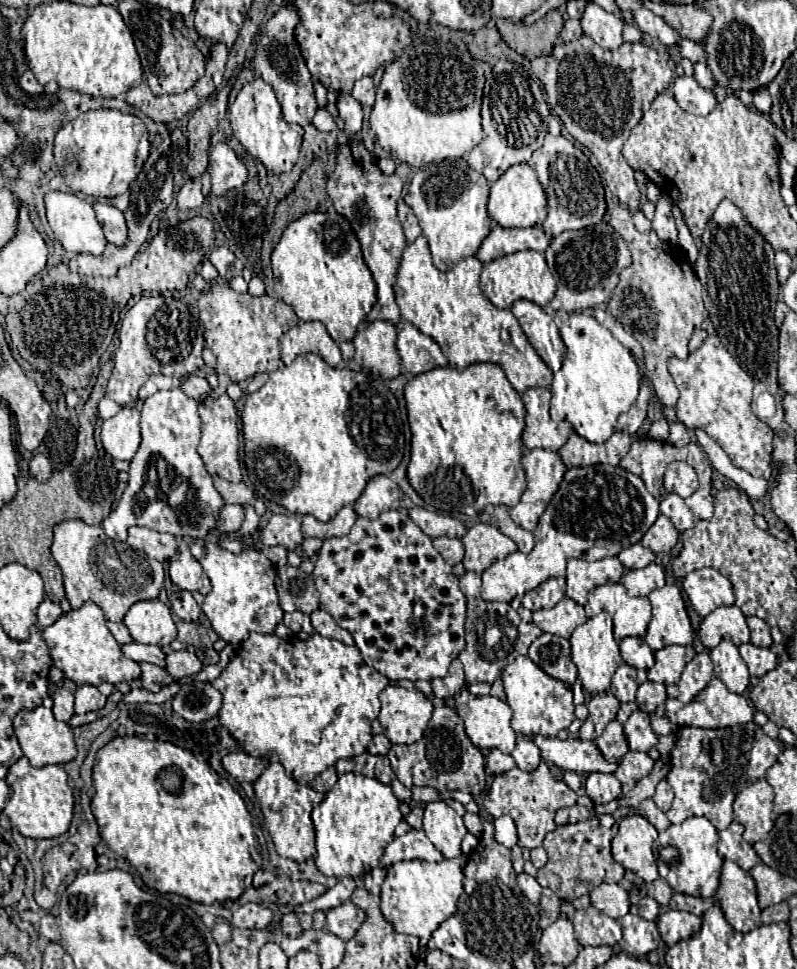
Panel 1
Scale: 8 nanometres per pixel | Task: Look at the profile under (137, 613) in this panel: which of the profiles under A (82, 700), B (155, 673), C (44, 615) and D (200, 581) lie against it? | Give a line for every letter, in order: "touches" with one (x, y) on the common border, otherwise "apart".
A: apart
B: apart
C: apart
D: apart

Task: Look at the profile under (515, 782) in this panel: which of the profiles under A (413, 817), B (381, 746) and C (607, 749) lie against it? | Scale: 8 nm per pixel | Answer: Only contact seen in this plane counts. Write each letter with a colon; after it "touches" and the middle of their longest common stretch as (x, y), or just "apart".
A: apart
B: apart
C: apart

